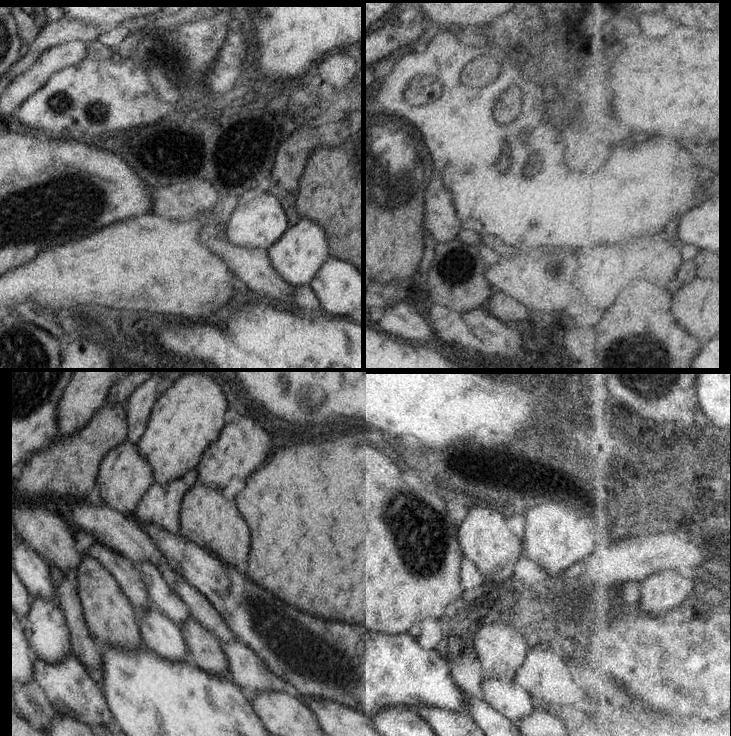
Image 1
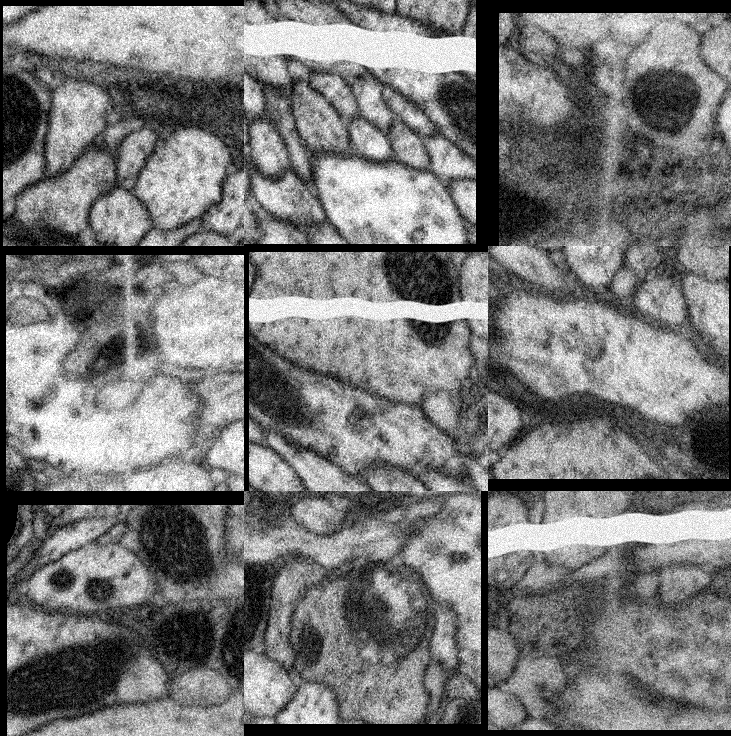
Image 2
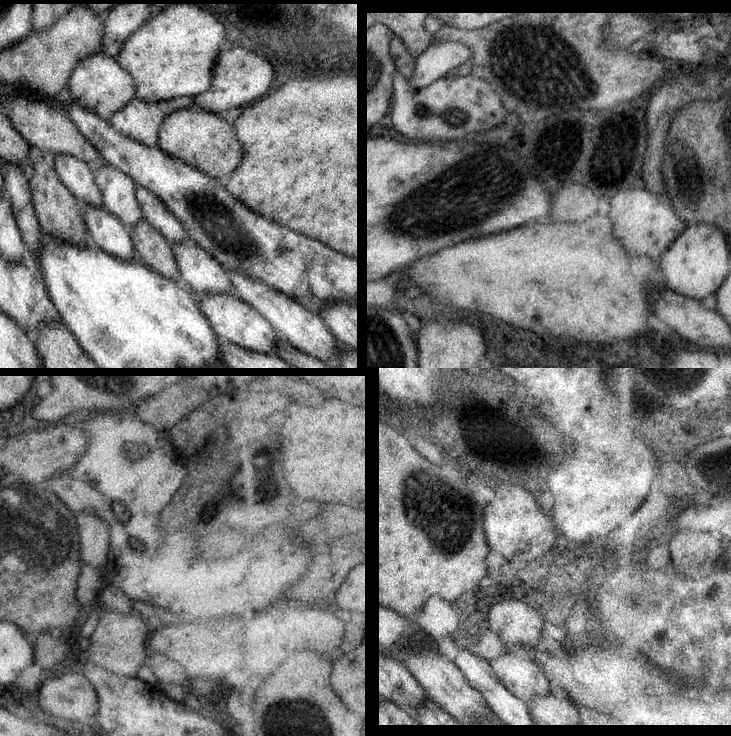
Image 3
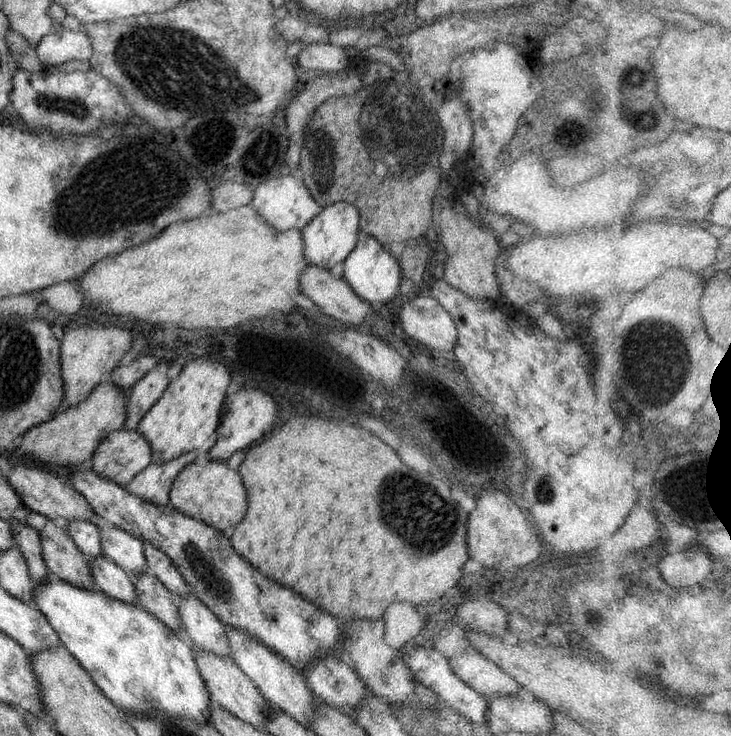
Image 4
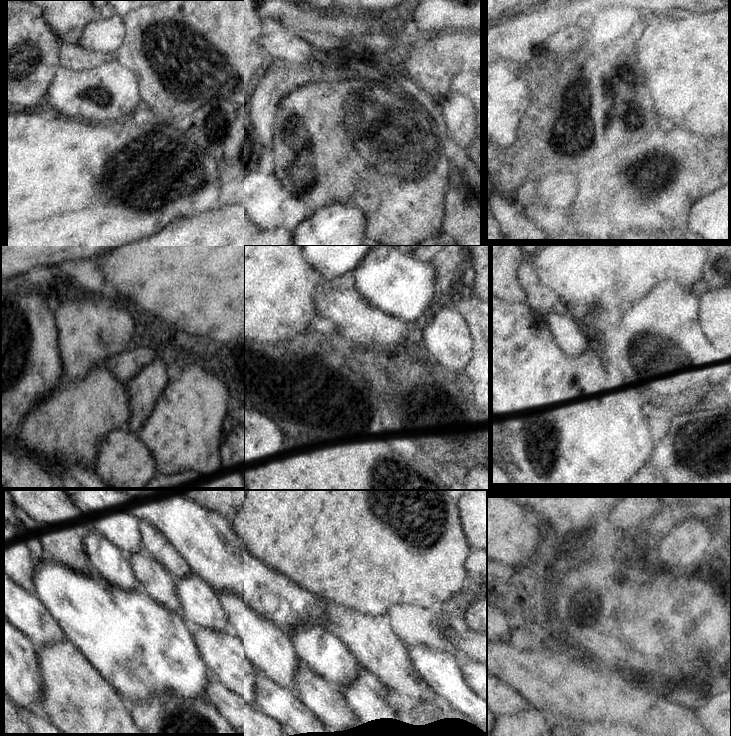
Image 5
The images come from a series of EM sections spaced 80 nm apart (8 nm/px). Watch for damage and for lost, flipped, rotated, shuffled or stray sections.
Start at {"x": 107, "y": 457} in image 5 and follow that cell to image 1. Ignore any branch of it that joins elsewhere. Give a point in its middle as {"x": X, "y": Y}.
{"x": 123, "y": 477}

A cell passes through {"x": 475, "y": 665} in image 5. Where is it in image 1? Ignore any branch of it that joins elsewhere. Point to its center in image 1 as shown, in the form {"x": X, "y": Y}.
{"x": 505, "y": 697}

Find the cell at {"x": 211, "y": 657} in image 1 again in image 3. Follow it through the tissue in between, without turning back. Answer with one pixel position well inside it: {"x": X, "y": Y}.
{"x": 153, "y": 250}

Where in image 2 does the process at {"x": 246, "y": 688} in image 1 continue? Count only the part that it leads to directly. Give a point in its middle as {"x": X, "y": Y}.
{"x": 445, "y": 161}

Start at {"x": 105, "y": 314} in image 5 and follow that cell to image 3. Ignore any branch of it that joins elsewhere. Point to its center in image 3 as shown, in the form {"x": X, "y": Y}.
{"x": 446, "y": 352}

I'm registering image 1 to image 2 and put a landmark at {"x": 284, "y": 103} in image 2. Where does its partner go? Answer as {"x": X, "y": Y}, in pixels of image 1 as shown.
{"x": 64, "y": 568}

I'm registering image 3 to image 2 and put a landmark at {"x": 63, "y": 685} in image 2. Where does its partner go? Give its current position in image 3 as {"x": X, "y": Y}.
{"x": 427, "y": 215}

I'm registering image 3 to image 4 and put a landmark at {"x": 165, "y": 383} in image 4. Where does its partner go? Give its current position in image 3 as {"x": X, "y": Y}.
{"x": 150, "y": 13}

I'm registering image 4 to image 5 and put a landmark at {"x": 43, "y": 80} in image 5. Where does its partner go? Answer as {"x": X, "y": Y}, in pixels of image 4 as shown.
{"x": 7, "y": 88}

